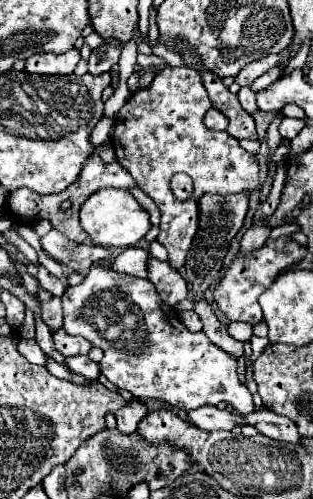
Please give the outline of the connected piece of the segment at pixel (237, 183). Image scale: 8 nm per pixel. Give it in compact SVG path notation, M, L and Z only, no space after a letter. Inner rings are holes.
M167 66L165 70L161 70L155 76L155 80L151 82L151 86L147 90L139 90L125 102L125 106L117 112L115 128L111 134L117 162L127 168L127 172L137 180L141 190L149 198L153 198L153 202L161 208L161 232L157 236L157 242L161 242L165 246L165 250L169 252L169 264L175 270L183 268L185 254L197 232L197 200L199 200L199 196L203 196L207 192L209 194L231 194L231 192L241 192L241 190L251 192L259 182L259 166L257 166L255 154L243 150L239 146L239 142L233 136L229 136L227 132L215 132L215 130L205 128L203 116L209 108L211 108L211 102L209 102L209 96L203 88L203 82L201 82L201 76L197 70L185 68L185 66L181 66L181 68ZM177 172L183 172L183 174L191 176L191 180L193 180L193 196L187 202L173 202L173 192L169 188L169 180Z

